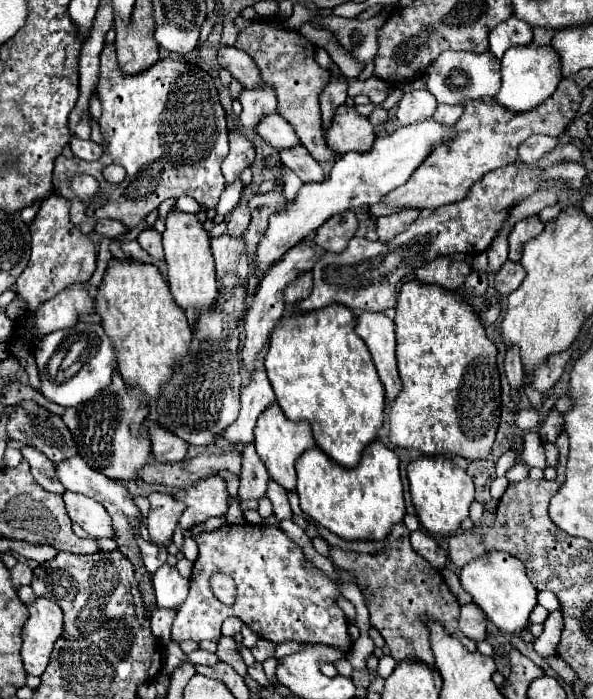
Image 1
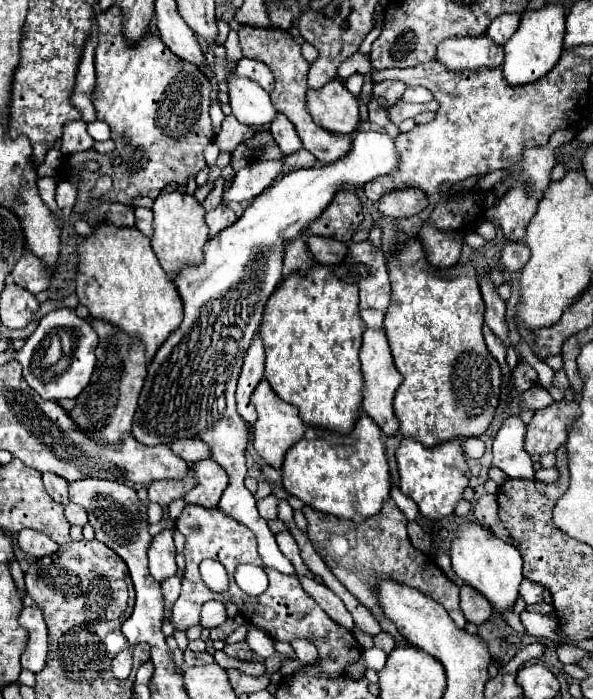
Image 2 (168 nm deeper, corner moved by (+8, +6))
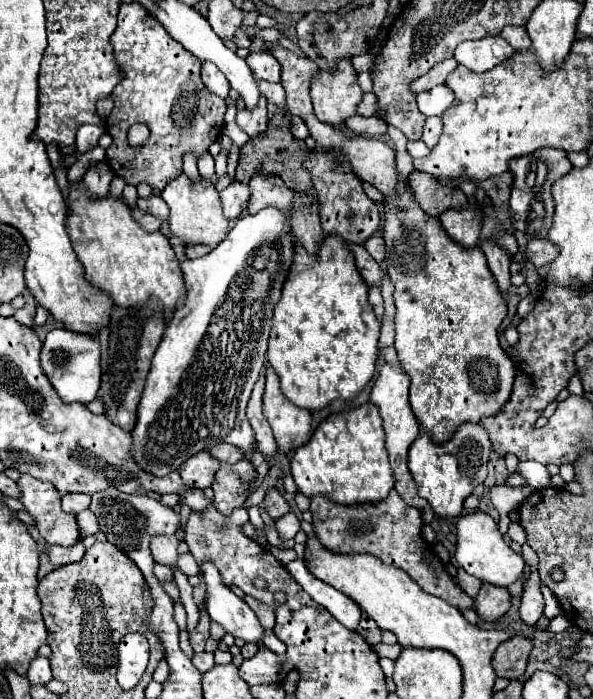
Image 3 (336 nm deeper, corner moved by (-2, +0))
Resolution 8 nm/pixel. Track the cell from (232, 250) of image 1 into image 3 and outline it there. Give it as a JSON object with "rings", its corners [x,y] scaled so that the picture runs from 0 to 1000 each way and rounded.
{"rings":[[[391,259],[381,270],[371,273],[374,290],[378,290],[378,308],[381,313],[395,316],[405,310],[405,305],[415,299],[422,288],[422,268],[408,265],[405,259]]]}

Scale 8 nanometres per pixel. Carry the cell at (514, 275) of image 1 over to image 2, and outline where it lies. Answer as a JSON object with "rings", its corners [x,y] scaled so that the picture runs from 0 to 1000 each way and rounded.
{"rings":[[[857,345],[857,348],[847,353],[843,376],[847,376],[847,382],[850,382],[853,388],[860,388],[860,391],[877,388],[877,385],[887,379],[890,371],[894,371],[894,359],[890,359],[890,353],[887,353],[884,348],[860,348],[860,345]]]}

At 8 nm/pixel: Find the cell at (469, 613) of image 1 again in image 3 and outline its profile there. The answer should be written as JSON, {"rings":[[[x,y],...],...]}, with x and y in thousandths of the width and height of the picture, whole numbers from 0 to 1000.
{"rings":[[[816,834],[806,857],[803,857],[803,874],[816,888],[833,888],[847,883],[860,871],[860,848],[857,843]]]}

